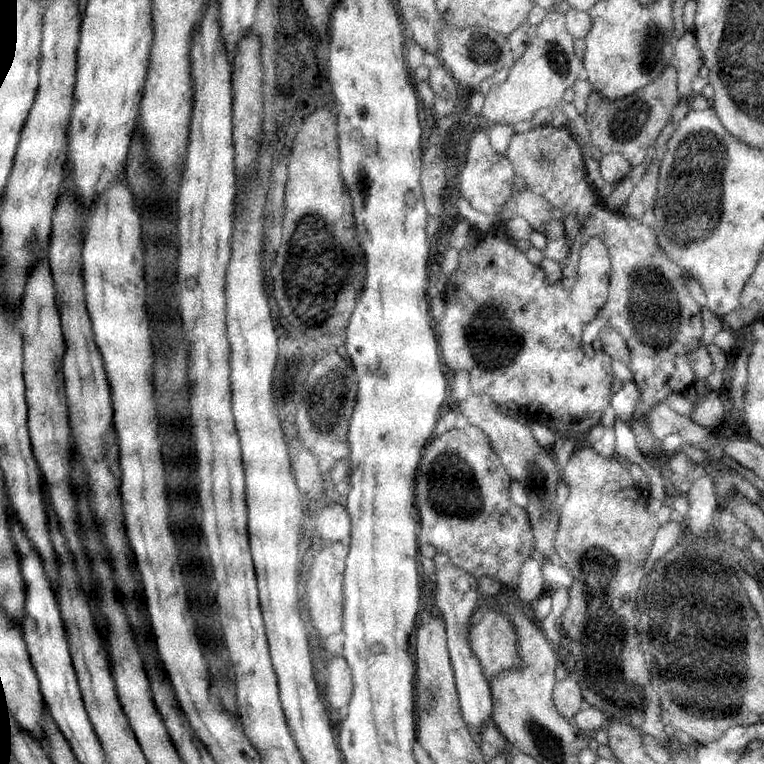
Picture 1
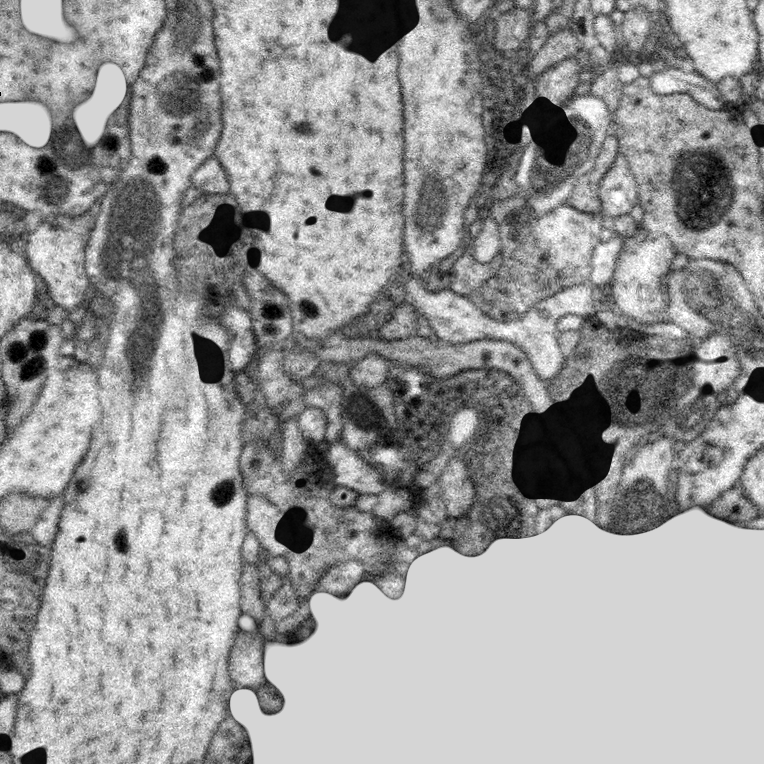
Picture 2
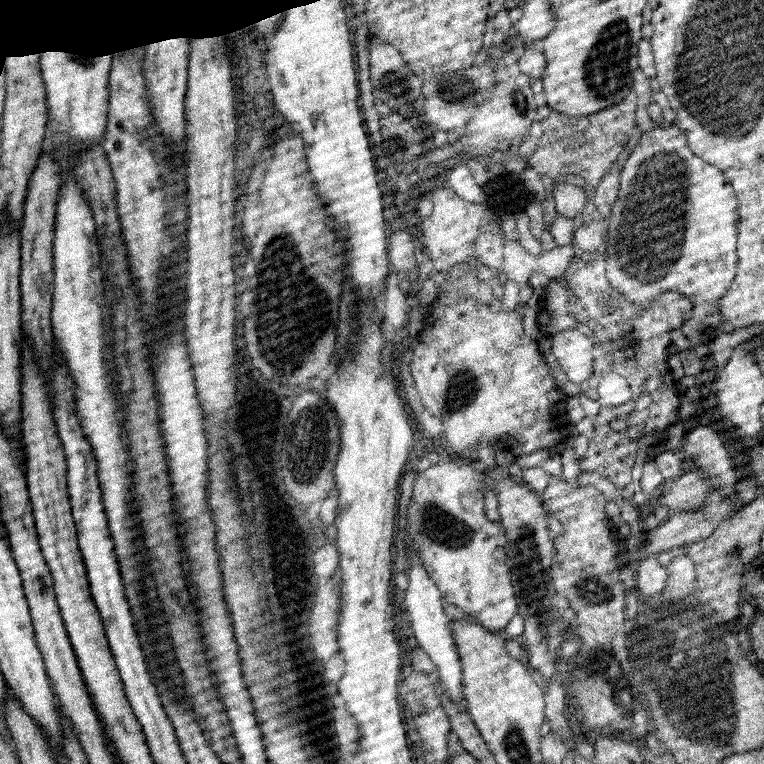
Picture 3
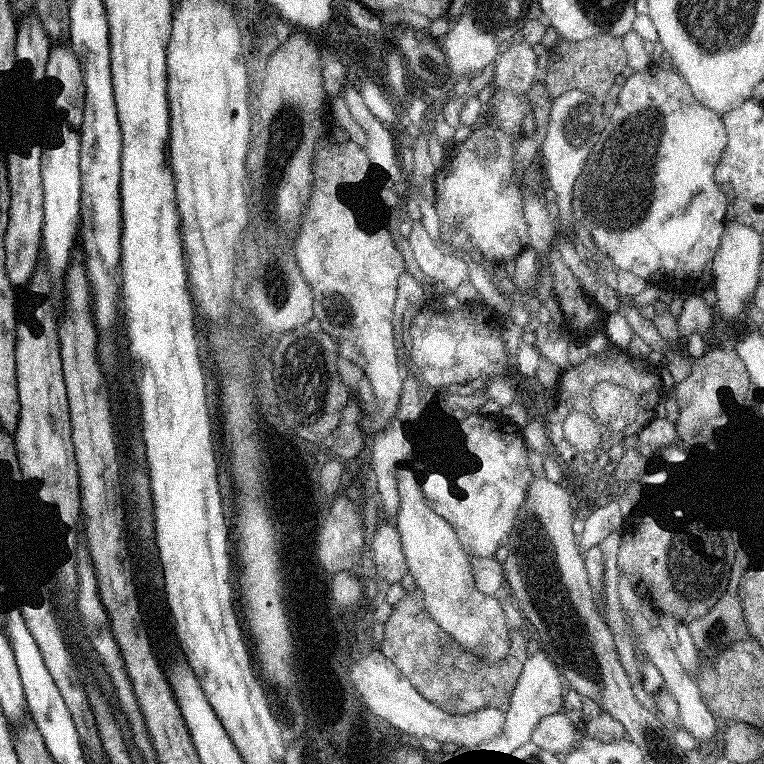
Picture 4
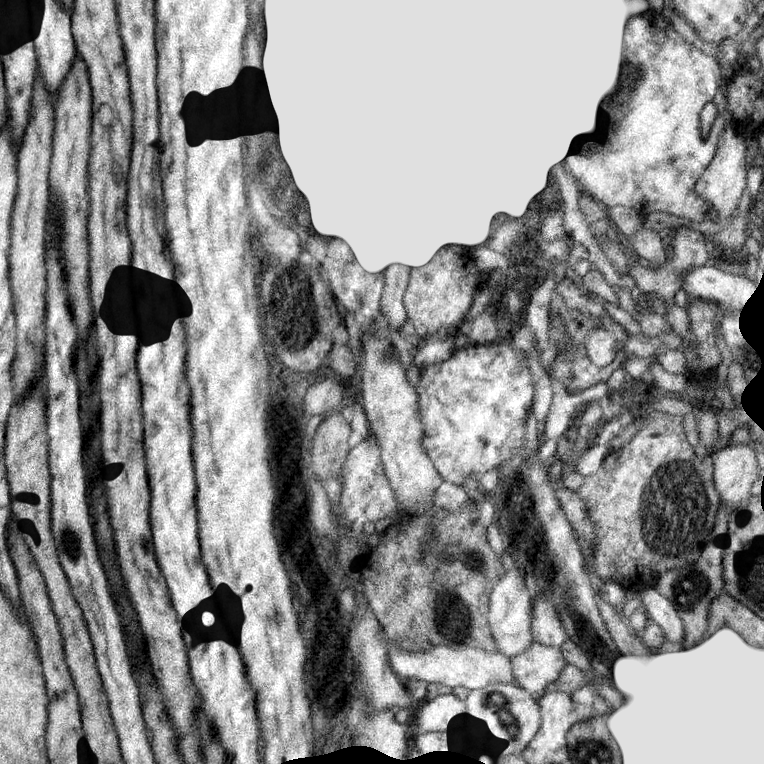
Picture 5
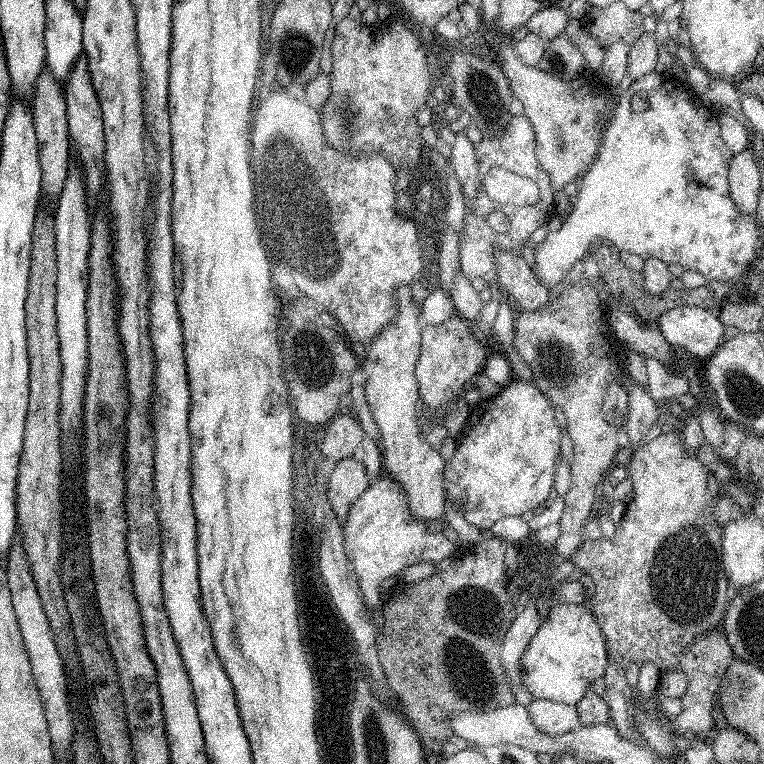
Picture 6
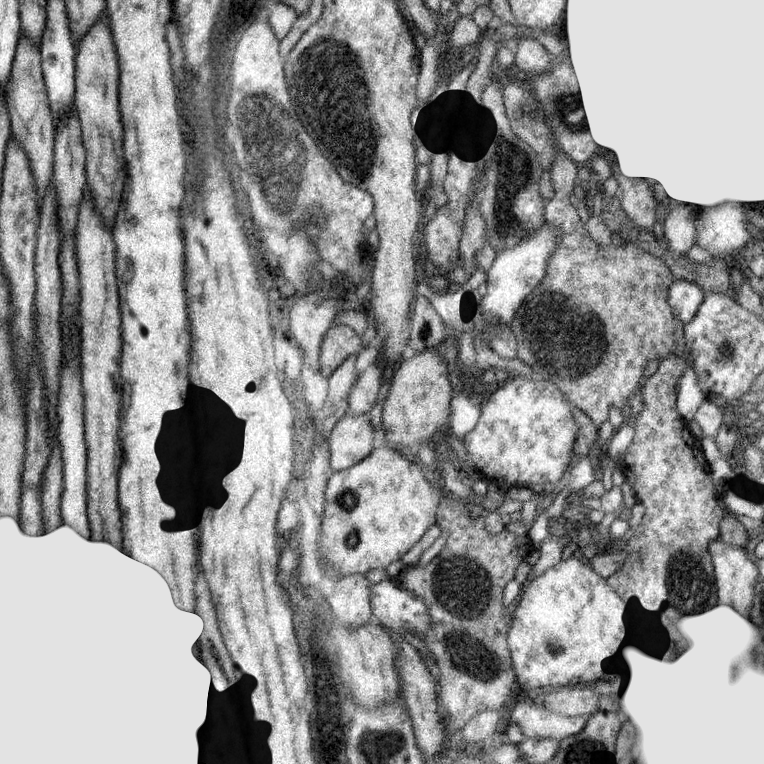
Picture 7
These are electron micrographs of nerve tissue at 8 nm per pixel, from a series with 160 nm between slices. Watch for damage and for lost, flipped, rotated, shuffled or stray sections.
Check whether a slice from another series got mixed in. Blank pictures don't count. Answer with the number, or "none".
2

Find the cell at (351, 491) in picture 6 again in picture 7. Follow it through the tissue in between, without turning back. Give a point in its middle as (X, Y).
(351, 439)

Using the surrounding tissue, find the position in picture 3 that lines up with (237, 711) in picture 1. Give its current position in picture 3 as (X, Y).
(227, 760)

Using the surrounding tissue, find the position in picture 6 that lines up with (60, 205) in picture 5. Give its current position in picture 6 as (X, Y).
(70, 253)

